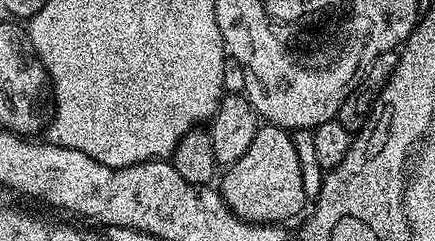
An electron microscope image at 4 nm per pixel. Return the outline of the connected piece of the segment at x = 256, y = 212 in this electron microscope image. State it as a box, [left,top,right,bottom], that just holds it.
[217,123,309,225]

